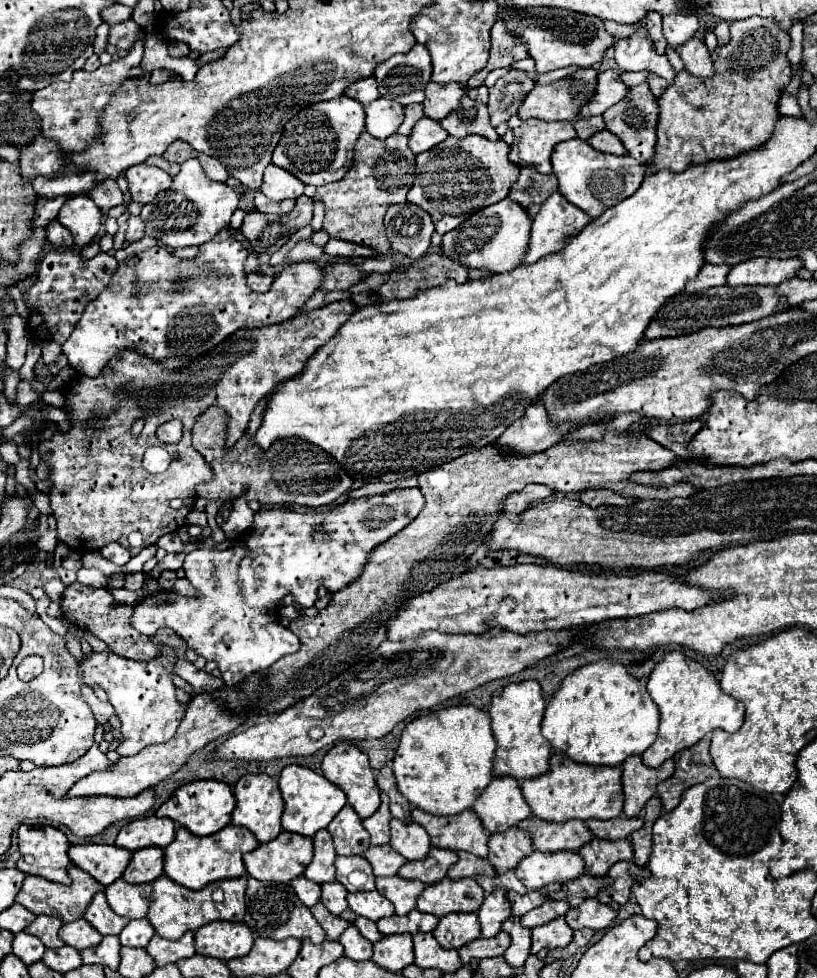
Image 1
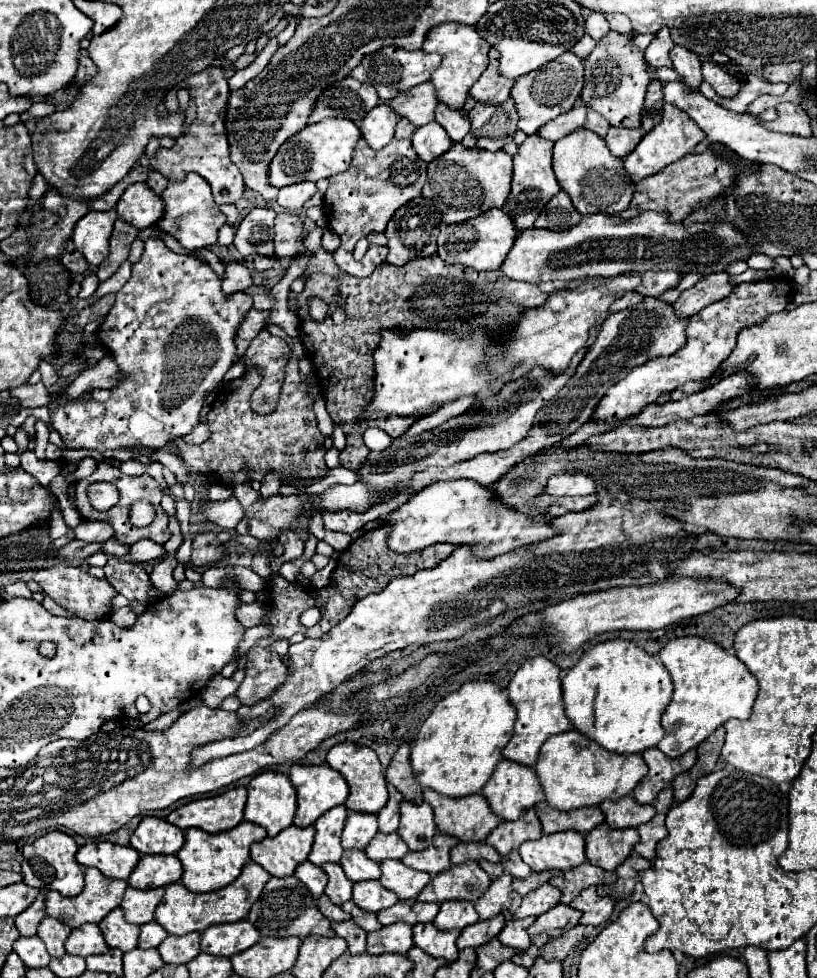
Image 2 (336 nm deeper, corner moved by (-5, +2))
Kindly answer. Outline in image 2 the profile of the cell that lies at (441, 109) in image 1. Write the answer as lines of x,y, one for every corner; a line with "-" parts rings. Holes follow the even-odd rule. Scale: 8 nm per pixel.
424,82
418,88
410,88
410,92
390,100
388,106
394,108
398,116
408,118
414,126
424,126
434,120
434,110
438,106
434,84

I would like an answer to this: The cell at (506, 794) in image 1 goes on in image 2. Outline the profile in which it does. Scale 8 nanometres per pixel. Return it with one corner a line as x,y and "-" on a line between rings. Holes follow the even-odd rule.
512,760
498,762
494,774
482,788
482,796
502,820
518,820
544,800
534,768
514,764

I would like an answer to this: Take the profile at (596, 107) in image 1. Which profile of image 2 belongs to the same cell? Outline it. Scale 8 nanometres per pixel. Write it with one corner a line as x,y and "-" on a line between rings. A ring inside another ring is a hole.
574,106
570,112
558,116
550,124
546,124
542,130
538,130
538,134
544,136
546,140
556,142
556,140
572,134
574,130
580,130
586,122
586,112
588,112
586,106

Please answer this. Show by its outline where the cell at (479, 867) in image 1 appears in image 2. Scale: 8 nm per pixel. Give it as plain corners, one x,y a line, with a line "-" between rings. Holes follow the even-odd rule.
460,842
456,848
452,848
450,860
452,860
452,864
462,864
468,860
500,862
500,854
486,842

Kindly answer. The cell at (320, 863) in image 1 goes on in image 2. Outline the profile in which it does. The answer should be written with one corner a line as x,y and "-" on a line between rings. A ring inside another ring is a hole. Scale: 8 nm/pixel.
336,806
318,818
318,822
314,824
316,828
314,848
308,856
312,864
324,866
326,862
340,862
342,856
340,834
346,822
346,814
348,814
346,806

